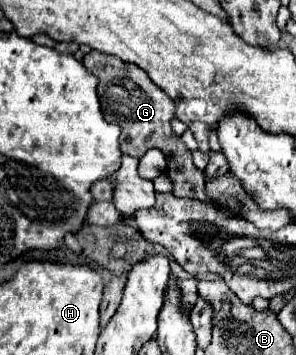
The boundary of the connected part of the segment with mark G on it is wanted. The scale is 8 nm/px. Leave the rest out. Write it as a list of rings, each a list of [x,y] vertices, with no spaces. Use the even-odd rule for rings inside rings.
[[[95,50],[85,54],[83,64],[89,72],[93,72],[99,78],[97,92],[99,92],[101,110],[103,110],[105,118],[109,122],[119,122],[123,126],[121,152],[129,154],[133,158],[141,158],[147,150],[159,148],[165,154],[165,160],[167,160],[165,174],[173,182],[171,194],[201,200],[201,202],[207,202],[207,204],[219,208],[205,194],[205,178],[203,178],[203,172],[195,168],[193,158],[191,158],[191,150],[171,130],[171,120],[175,118],[173,100],[165,92],[161,92],[159,86],[153,84],[153,80],[147,76],[147,72],[143,72],[139,66],[125,64],[115,56],[101,54],[101,52],[95,52]]]

